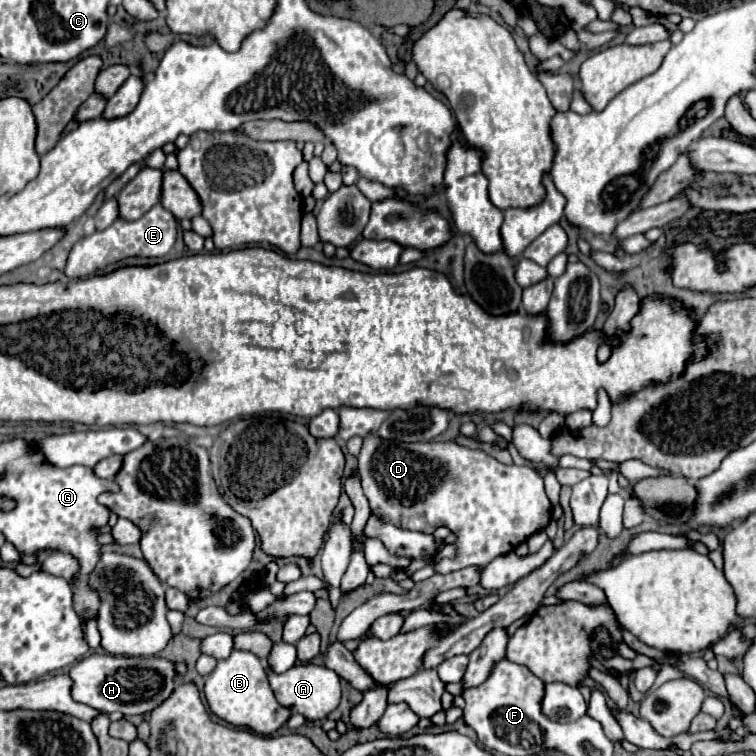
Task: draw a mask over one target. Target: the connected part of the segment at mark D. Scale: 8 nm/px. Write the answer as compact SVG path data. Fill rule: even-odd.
M368 435L364 437L364 445L362 445L362 451L360 451L360 457L358 457L358 471L360 471L360 481L362 481L362 487L364 487L364 495L370 503L370 511L376 511L376 515L380 515L380 519L388 519L388 523L396 523L396 527L404 527L408 531L424 531L426 535L432 535L438 527L448 527L450 533L456 535L456 555L452 559L444 557L440 559L438 563L434 563L434 571L436 573L452 573L452 571L460 571L464 567L478 567L478 569L484 569L492 559L500 557L500 555L506 555L510 551L514 551L520 543L524 543L530 535L546 529L546 525L550 523L550 513L552 513L552 505L546 497L546 491L544 491L544 481L540 475L536 475L530 467L526 465L504 465L500 463L498 459L494 459L492 455L488 455L486 451L482 449L470 449L470 447L464 447L464 445L458 445L456 441L432 441L432 443L396 443L396 441L384 441L380 439L378 435Z

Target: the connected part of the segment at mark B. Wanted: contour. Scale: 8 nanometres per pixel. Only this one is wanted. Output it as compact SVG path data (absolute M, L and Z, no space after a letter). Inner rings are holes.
M232 651L230 657L220 659L214 671L206 677L204 683L204 695L208 701L208 707L214 715L220 719L236 725L236 727L250 727L252 731L260 735L272 735L276 729L280 729L288 717L292 715L290 709L282 707L268 683L266 669L262 667L262 661L250 653L250 651Z

